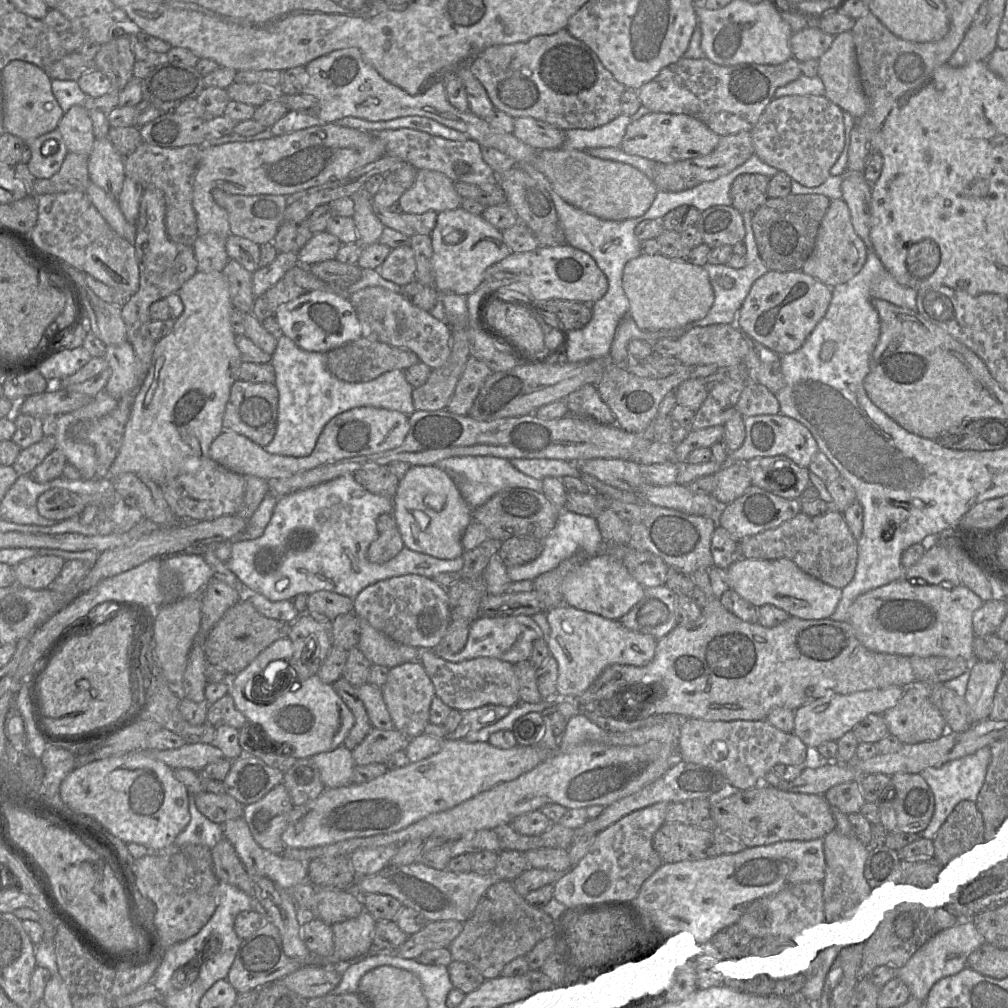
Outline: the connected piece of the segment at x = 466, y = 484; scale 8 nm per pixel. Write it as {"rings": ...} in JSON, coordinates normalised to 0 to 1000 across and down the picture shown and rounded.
{"rings":[[[450,452],[438,455],[433,460],[444,469],[468,506],[478,502],[492,489],[503,484],[524,484],[538,488],[538,476],[524,472],[512,465],[504,455],[491,452]]]}

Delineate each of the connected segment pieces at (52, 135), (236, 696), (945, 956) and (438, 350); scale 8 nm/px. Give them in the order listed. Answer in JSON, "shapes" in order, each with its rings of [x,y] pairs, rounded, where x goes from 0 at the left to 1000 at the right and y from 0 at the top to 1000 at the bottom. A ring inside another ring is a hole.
{"shapes":[[[[58,128],[43,133],[37,137],[26,139],[25,143],[30,147],[31,158],[26,163],[29,170],[37,177],[48,178],[59,170],[67,149]],[[54,139],[58,143],[57,150],[43,155],[41,147],[45,141]]],[[[285,633],[277,634],[261,645],[243,664],[231,672],[226,672],[228,679],[227,689],[230,690],[234,703],[239,706],[247,717],[255,721],[251,729],[259,737],[262,737],[264,742],[287,741],[289,749],[294,753],[308,753],[310,750],[329,745],[338,739],[351,719],[351,710],[347,703],[342,699],[339,693],[329,683],[329,679],[320,678],[315,670],[311,670],[306,674],[297,677],[290,671],[286,670],[283,662],[279,662],[278,669],[282,671],[278,674],[278,688],[270,695],[264,696],[261,691],[261,685],[258,682],[257,672],[268,659],[274,656],[284,656],[288,658],[288,654],[293,648],[292,640]]],[[[950,910],[946,918],[936,921],[923,930],[898,956],[888,959],[888,965],[900,977],[902,987],[917,995],[925,976],[954,962],[958,958],[961,946],[976,935],[978,935],[976,930],[970,925],[963,911]]],[[[367,284],[349,291],[346,295],[359,323],[359,333],[392,344],[410,348],[417,358],[429,366],[438,364],[447,351],[447,325],[392,291],[377,284]]]]}

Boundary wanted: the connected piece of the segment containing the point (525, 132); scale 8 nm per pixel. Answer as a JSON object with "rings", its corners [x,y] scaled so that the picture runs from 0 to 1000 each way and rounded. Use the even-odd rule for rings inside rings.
{"rings":[[[527,116],[510,117],[509,134],[531,148],[555,148],[560,142],[560,130]]]}

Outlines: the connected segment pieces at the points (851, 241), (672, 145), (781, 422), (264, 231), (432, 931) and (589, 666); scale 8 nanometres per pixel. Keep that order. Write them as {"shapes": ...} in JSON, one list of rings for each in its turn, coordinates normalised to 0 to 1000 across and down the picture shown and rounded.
{"shapes":[[[[835,196],[824,198],[813,221],[807,249],[795,269],[826,286],[851,272],[859,260],[860,253],[861,247],[846,226],[839,201]]],[[[643,111],[622,125],[614,147],[624,154],[665,163],[702,154],[710,147],[713,139],[713,134],[688,116],[680,113]]],[[[776,411],[738,414],[738,422],[738,438],[733,445],[723,448],[723,459],[741,459],[751,453],[779,452],[794,463],[802,464],[807,452],[813,447],[810,437],[799,423]]],[[[212,188],[210,194],[214,202],[226,211],[229,233],[249,238],[256,243],[270,240],[282,218],[284,194],[281,193],[230,193],[220,188]]],[[[455,914],[427,915],[416,926],[404,930],[394,949],[414,952],[423,943],[444,940],[458,923],[459,916]]],[[[560,598],[541,607],[546,621],[543,639],[554,659],[552,690],[555,692],[576,689],[607,659],[635,662],[642,660],[649,652],[652,635],[647,630],[623,624],[614,615],[606,615]]]]}

